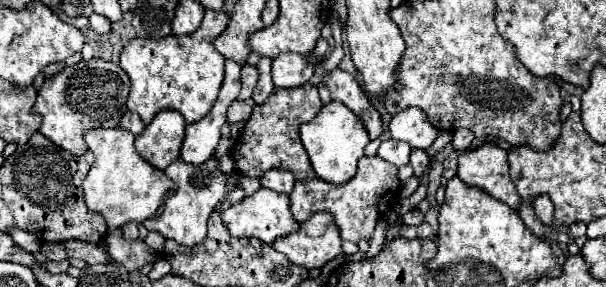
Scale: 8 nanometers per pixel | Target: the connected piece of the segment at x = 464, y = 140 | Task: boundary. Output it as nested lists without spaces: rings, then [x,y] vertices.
[[[458,128],[454,130],[454,136],[452,136],[452,146],[454,150],[470,150],[474,144],[474,134],[466,128]]]

